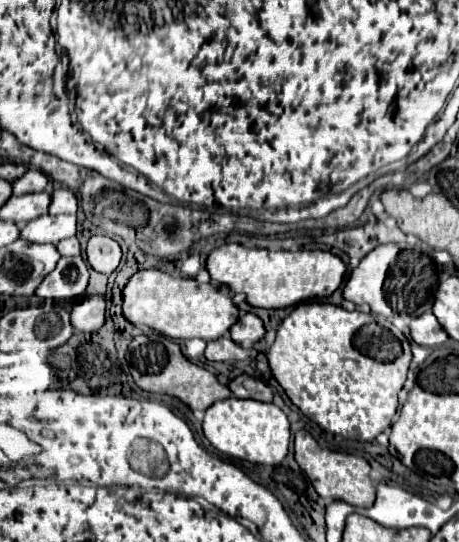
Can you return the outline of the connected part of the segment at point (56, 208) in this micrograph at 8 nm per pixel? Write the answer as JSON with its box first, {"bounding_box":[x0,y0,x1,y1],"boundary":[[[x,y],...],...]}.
{"bounding_box":[49,187,77,215],"boundary":[[[55,187],[51,193],[51,205],[49,215],[61,215],[61,213],[75,213],[77,211],[77,197],[67,187]]]}

